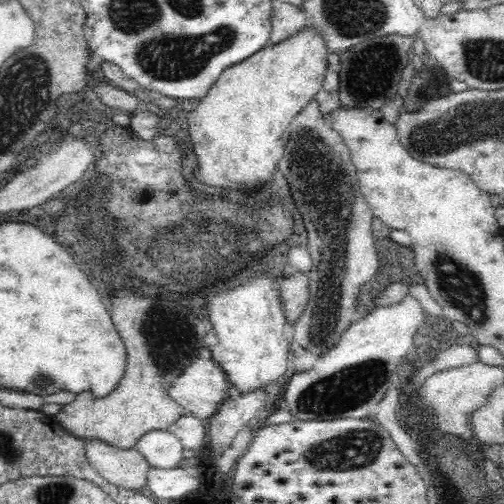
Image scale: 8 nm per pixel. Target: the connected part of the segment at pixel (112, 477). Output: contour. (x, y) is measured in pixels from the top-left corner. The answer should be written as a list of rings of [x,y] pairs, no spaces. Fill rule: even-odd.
[[[84,438],[85,455],[90,466],[104,478],[110,485],[129,489],[134,492],[145,492],[147,484],[146,474],[150,468],[149,462],[142,456],[142,453],[135,447],[126,450],[117,448],[109,442],[99,440],[99,438]]]

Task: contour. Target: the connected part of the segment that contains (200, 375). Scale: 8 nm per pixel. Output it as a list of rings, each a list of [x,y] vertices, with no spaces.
[[[207,355],[195,358],[172,382],[169,395],[202,421],[207,421],[228,398],[226,373]]]

